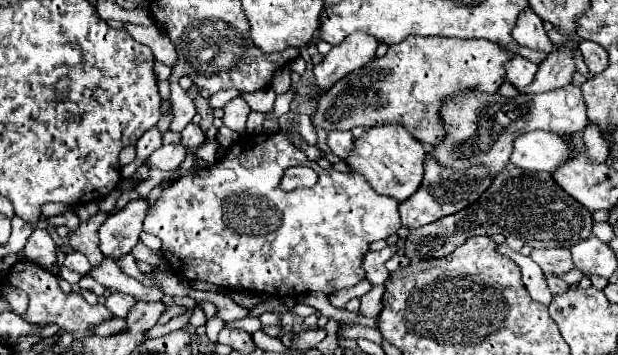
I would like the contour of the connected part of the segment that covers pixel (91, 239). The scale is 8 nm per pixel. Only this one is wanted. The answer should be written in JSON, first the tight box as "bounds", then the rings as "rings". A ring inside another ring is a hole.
{"bounds":[70,212,108,266],"rings":[[[96,212],[86,222],[82,222],[76,232],[70,234],[70,248],[86,254],[92,266],[98,266],[98,262],[102,262],[102,252],[98,244],[98,228],[102,226],[106,218],[108,214]]]}

